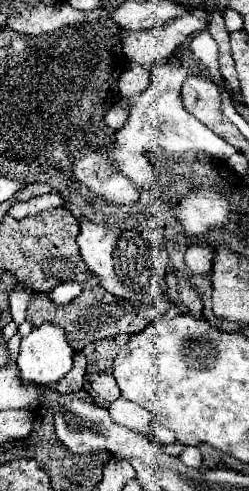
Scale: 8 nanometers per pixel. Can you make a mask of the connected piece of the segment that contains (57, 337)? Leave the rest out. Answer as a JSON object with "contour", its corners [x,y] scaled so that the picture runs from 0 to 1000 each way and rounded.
{"contour":[[[169,658],[161,666],[137,666],[112,686],[80,699],[80,723],[72,723],[72,747],[96,772],[153,780],[153,784],[225,784],[281,752],[289,752],[289,707],[265,690],[265,678],[249,666],[225,666],[209,658]]]}

